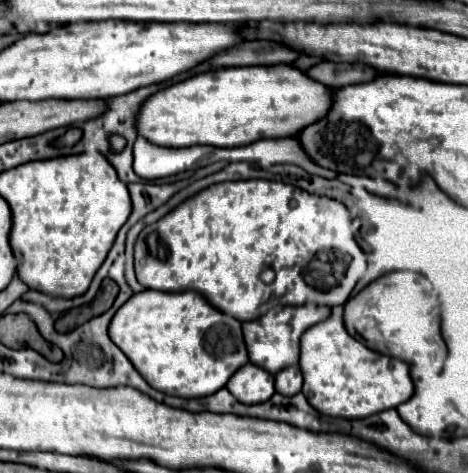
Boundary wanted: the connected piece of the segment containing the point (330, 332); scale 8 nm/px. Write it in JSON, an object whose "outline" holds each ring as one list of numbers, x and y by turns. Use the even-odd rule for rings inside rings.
{"outline":[[343,306,331,308,329,320,323,320,321,324,315,324,313,328,305,330,305,336,301,336,301,356,303,356,303,382,302,393,309,400,309,404,327,416,339,416,339,418,365,418,389,408,397,408,405,400,413,396,413,382,409,376,409,364,403,360,397,360,393,356,385,356,379,352,373,352,365,344,353,340,345,326,343,326]]}

